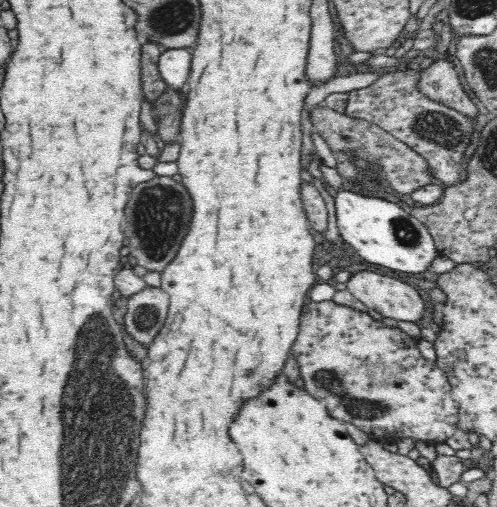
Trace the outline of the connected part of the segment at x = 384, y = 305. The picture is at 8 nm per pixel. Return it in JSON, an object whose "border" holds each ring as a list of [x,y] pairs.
{"border":[[[367,270],[350,274],[347,290],[366,308],[396,321],[417,322],[423,318],[425,302],[409,284]]]}

